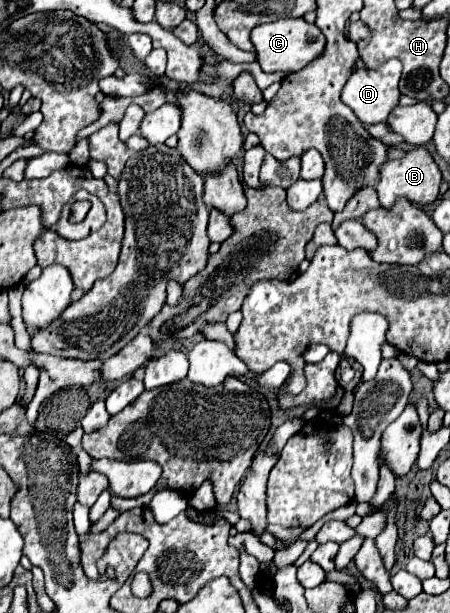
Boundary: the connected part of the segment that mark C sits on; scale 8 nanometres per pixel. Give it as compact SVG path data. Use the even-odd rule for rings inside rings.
M278 19L272 23L258 25L250 31L250 41L254 45L256 61L260 63L262 71L300 71L304 69L318 53L322 53L326 39L316 25L306 23L304 19Z

